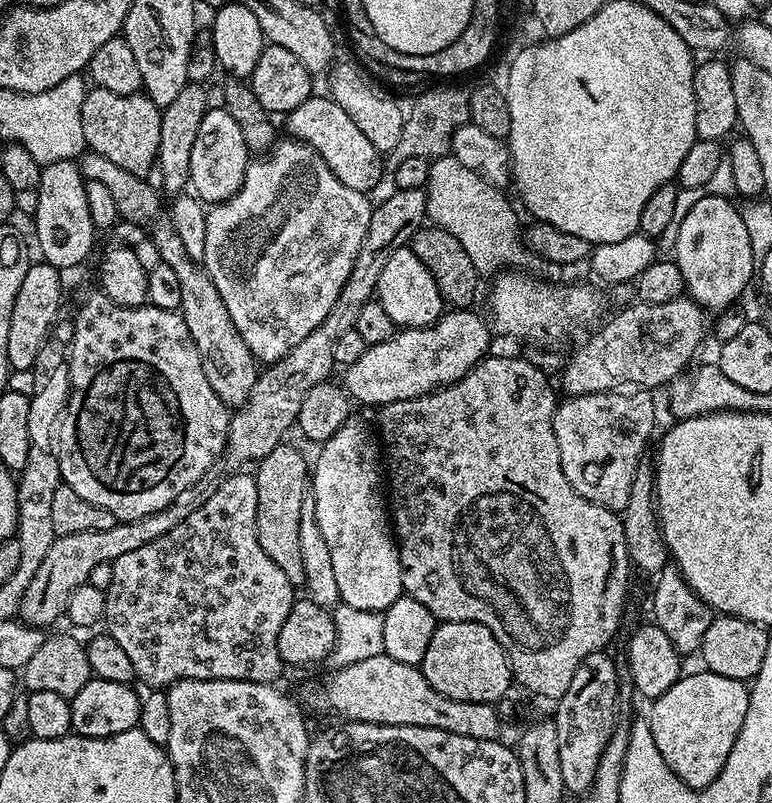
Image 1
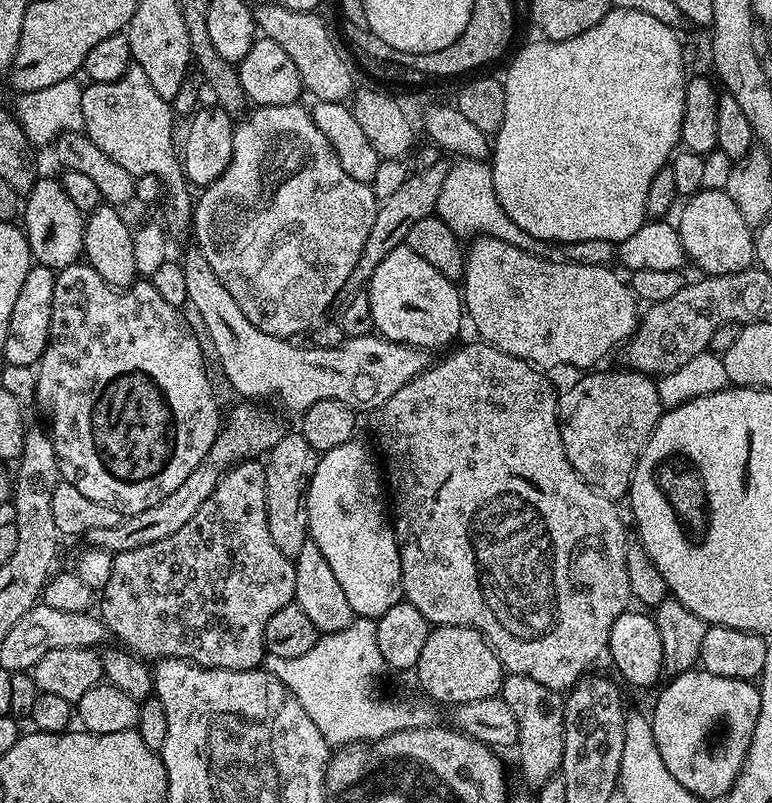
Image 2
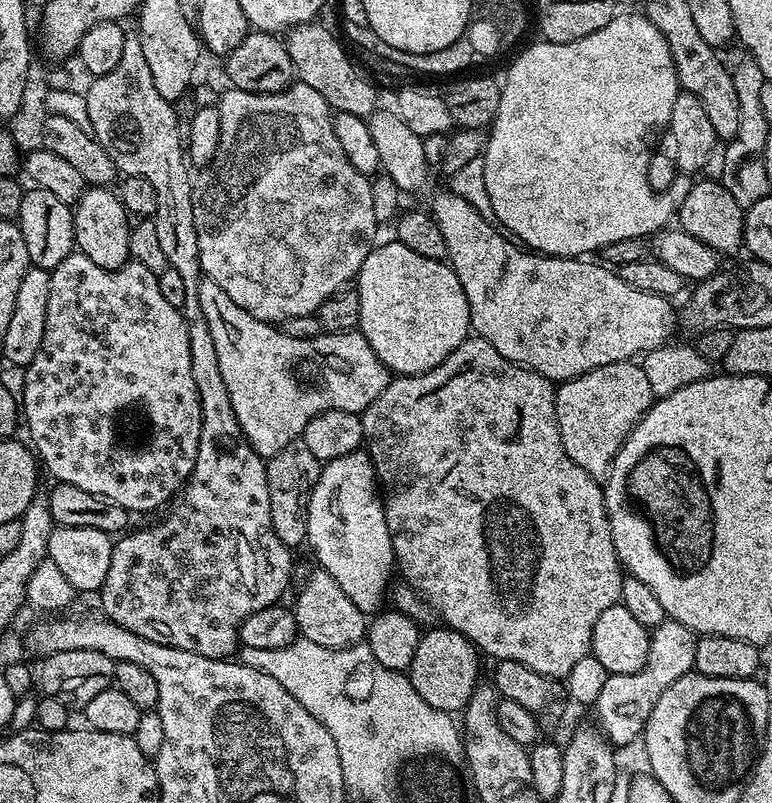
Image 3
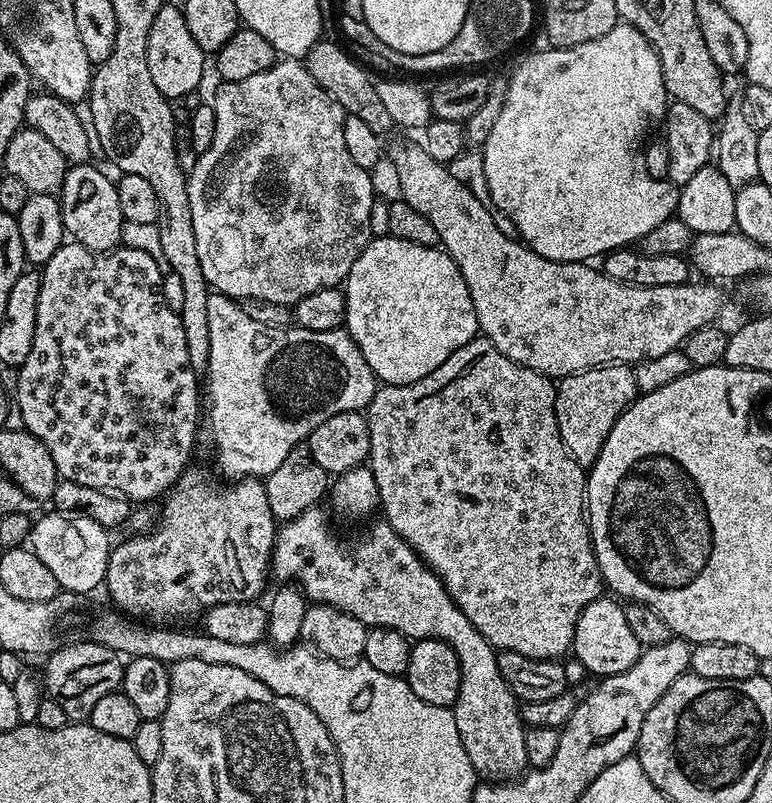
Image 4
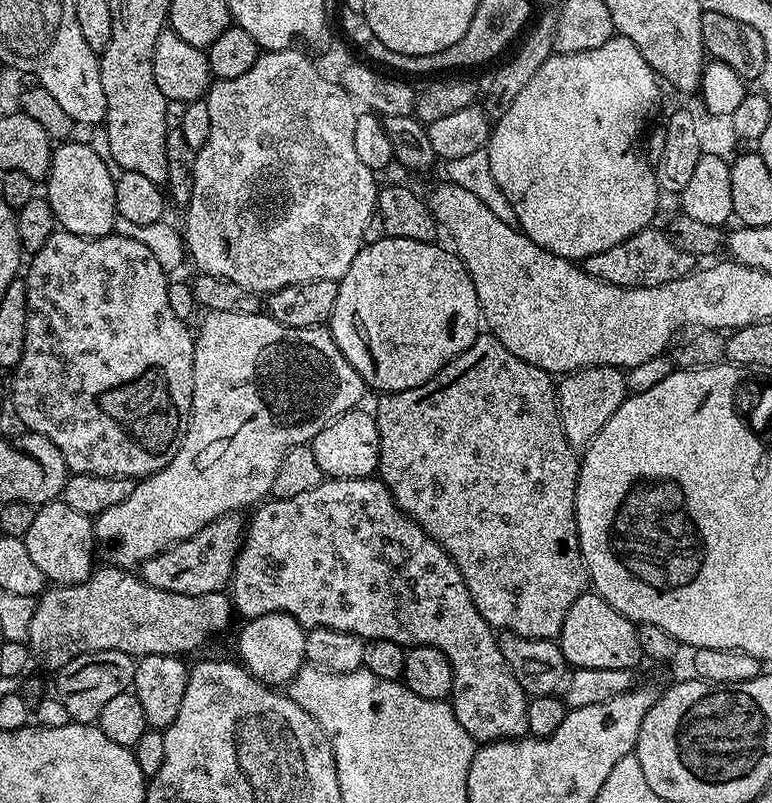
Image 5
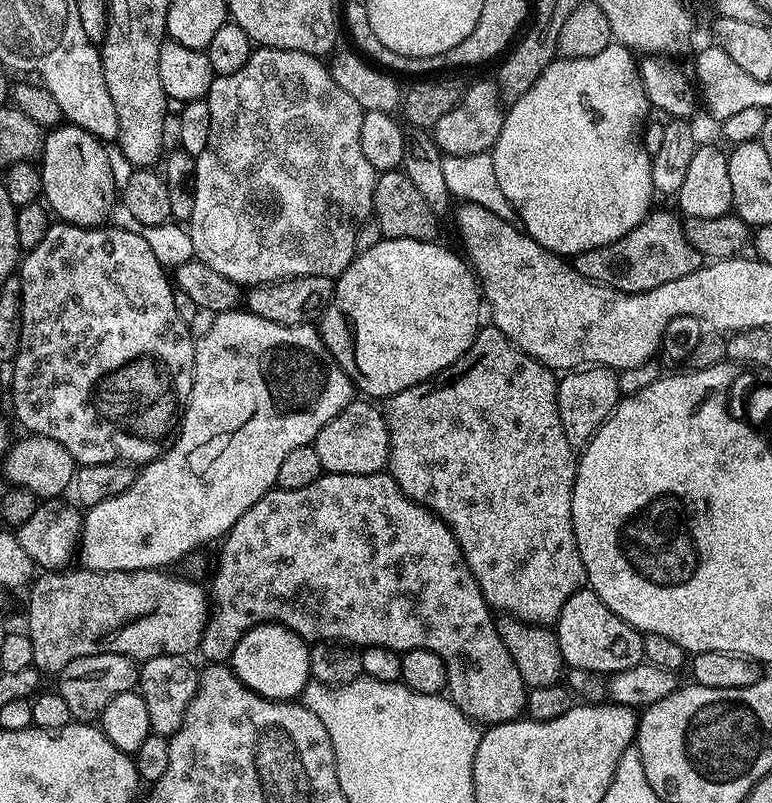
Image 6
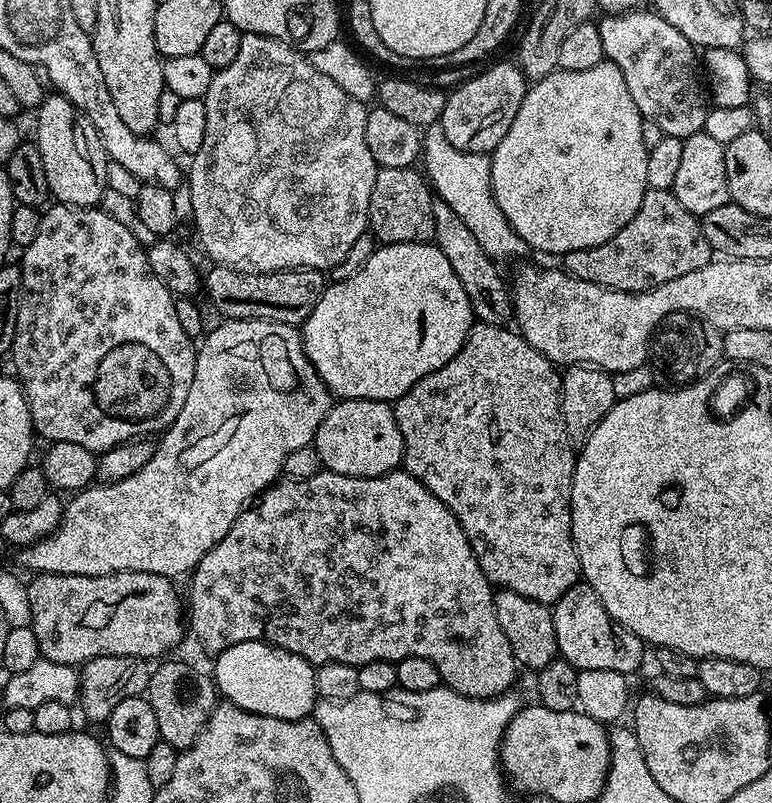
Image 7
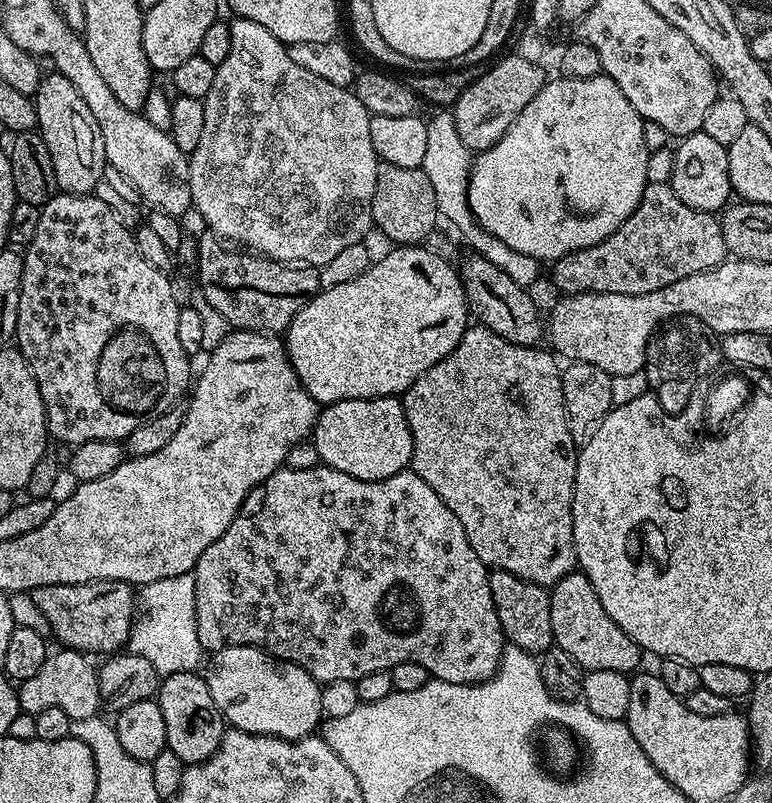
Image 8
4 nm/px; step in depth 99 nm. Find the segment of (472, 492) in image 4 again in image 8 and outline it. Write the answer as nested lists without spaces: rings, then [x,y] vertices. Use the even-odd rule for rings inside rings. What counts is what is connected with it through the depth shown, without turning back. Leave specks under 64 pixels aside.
[[[469,326],[462,334],[458,346],[454,346],[454,350],[450,350],[450,354],[442,358],[442,362],[430,366],[426,374],[422,374],[408,387],[408,391],[403,393],[402,403],[412,435],[411,471],[416,472],[418,478],[422,478],[422,482],[426,482],[426,486],[430,486],[430,490],[434,490],[434,494],[438,494],[442,502],[450,506],[450,510],[454,510],[458,522],[462,522],[462,530],[466,530],[466,538],[470,546],[474,546],[474,554],[478,554],[478,558],[482,558],[482,562],[490,570],[509,572],[523,580],[551,586],[557,584],[563,576],[570,574],[577,567],[572,499],[578,445],[570,434],[568,415],[564,409],[561,365],[556,365],[557,357],[551,351],[543,352],[542,349],[543,347],[540,346],[506,342],[506,338],[494,334],[494,330],[483,326]]]

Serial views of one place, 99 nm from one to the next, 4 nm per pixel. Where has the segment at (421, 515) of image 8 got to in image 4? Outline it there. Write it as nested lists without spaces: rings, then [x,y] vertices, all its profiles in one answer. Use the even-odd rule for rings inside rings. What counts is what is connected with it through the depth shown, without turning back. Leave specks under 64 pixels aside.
[[[320,506],[308,508],[298,514],[298,518],[283,521],[279,525],[272,551],[271,575],[275,579],[277,576],[280,582],[295,582],[309,601],[334,606],[358,618],[358,622],[368,628],[398,630],[398,634],[407,636],[412,642],[441,640],[449,644],[454,654],[458,654],[460,667],[458,698],[451,710],[454,726],[458,726],[458,738],[462,738],[462,746],[466,746],[472,769],[492,782],[507,782],[519,777],[529,767],[524,737],[526,725],[520,717],[521,705],[512,693],[512,687],[506,678],[502,678],[502,670],[498,670],[497,649],[486,642],[482,634],[478,634],[474,622],[470,622],[470,618],[458,610],[454,598],[450,598],[446,586],[434,569],[424,563],[423,558],[388,525],[387,520],[373,519],[373,524],[357,540],[343,540],[328,529],[329,513],[324,513],[322,509]]]

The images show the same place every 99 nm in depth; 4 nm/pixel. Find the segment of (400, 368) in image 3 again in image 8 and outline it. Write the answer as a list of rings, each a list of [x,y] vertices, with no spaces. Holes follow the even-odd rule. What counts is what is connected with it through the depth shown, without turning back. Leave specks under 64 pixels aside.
[[[396,246],[377,259],[354,282],[325,288],[296,317],[286,329],[288,361],[294,366],[304,389],[316,399],[317,405],[327,406],[343,400],[395,396],[408,391],[430,366],[442,362],[458,346],[462,334],[470,326],[468,303],[459,271],[443,260],[428,246]]]

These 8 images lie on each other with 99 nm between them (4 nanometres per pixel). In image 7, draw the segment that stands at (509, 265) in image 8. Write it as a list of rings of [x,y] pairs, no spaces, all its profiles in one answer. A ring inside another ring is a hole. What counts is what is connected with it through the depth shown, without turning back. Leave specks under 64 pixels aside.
[[[434,123],[422,136],[422,168],[433,193],[446,202],[446,206],[450,206],[450,210],[454,210],[454,214],[466,222],[466,226],[470,226],[474,238],[478,238],[478,243],[488,256],[497,262],[503,262],[520,260],[524,255],[529,255],[528,244],[512,229],[492,193],[491,155],[450,146],[439,123]]]

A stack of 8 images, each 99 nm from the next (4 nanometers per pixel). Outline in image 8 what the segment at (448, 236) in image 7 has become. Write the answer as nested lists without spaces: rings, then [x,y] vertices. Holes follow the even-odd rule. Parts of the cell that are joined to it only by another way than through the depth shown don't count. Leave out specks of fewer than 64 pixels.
[[[468,254],[464,265],[459,265],[460,281],[464,284],[464,297],[468,303],[469,313],[474,317],[477,325],[494,330],[506,342],[536,346],[541,343],[546,332],[546,324],[540,321],[540,312],[532,301],[532,292],[518,286],[503,272],[494,266],[494,262],[486,262],[486,258],[475,254]]]

